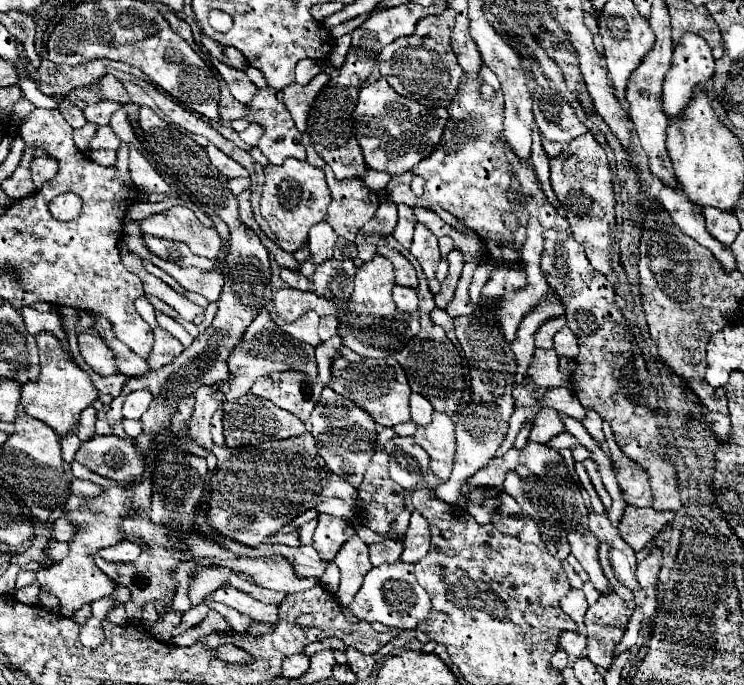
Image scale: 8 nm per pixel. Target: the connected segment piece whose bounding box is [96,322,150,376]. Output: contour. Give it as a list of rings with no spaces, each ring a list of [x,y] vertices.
[[[96,322],[96,328],[104,336],[106,344],[110,344],[112,350],[116,352],[118,372],[128,374],[128,376],[136,376],[136,374],[146,374],[150,370],[150,364],[148,364],[146,358],[140,358],[136,352],[132,352],[128,346],[124,346],[124,342],[120,342],[116,338],[110,322]]]

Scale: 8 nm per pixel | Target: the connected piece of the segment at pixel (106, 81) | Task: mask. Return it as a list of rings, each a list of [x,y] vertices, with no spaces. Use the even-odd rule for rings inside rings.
[[[109,74],[100,78],[100,80],[94,84],[84,86],[84,88],[88,88],[88,90],[101,90],[104,100],[116,100],[116,102],[120,102],[120,104],[130,102],[130,98],[128,98],[128,94],[126,94],[122,83]]]

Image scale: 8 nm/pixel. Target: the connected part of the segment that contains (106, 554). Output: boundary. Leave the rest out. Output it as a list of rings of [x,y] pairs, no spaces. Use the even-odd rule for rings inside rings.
[[[122,540],[118,542],[116,546],[110,546],[110,548],[104,548],[102,552],[102,558],[108,560],[108,562],[116,562],[116,564],[128,564],[132,560],[138,558],[138,546],[134,542],[128,542],[128,540]]]

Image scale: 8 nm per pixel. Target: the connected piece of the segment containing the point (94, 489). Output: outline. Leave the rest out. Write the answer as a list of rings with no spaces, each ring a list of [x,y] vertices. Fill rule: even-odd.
[[[74,480],[72,482],[72,494],[76,496],[86,496],[86,498],[96,498],[104,492],[102,486],[90,482],[90,480]]]

